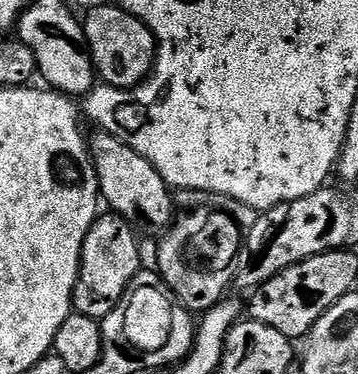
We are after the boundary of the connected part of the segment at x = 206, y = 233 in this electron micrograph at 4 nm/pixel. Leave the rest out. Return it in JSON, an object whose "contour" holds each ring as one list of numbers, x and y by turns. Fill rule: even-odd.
{"contour":[[198,210,180,222,161,235,158,270,167,282,169,293,173,297,175,294,181,305,191,312,205,312,222,301,229,291,226,289,235,281,244,245,244,230,238,227,232,215,222,210]]}

